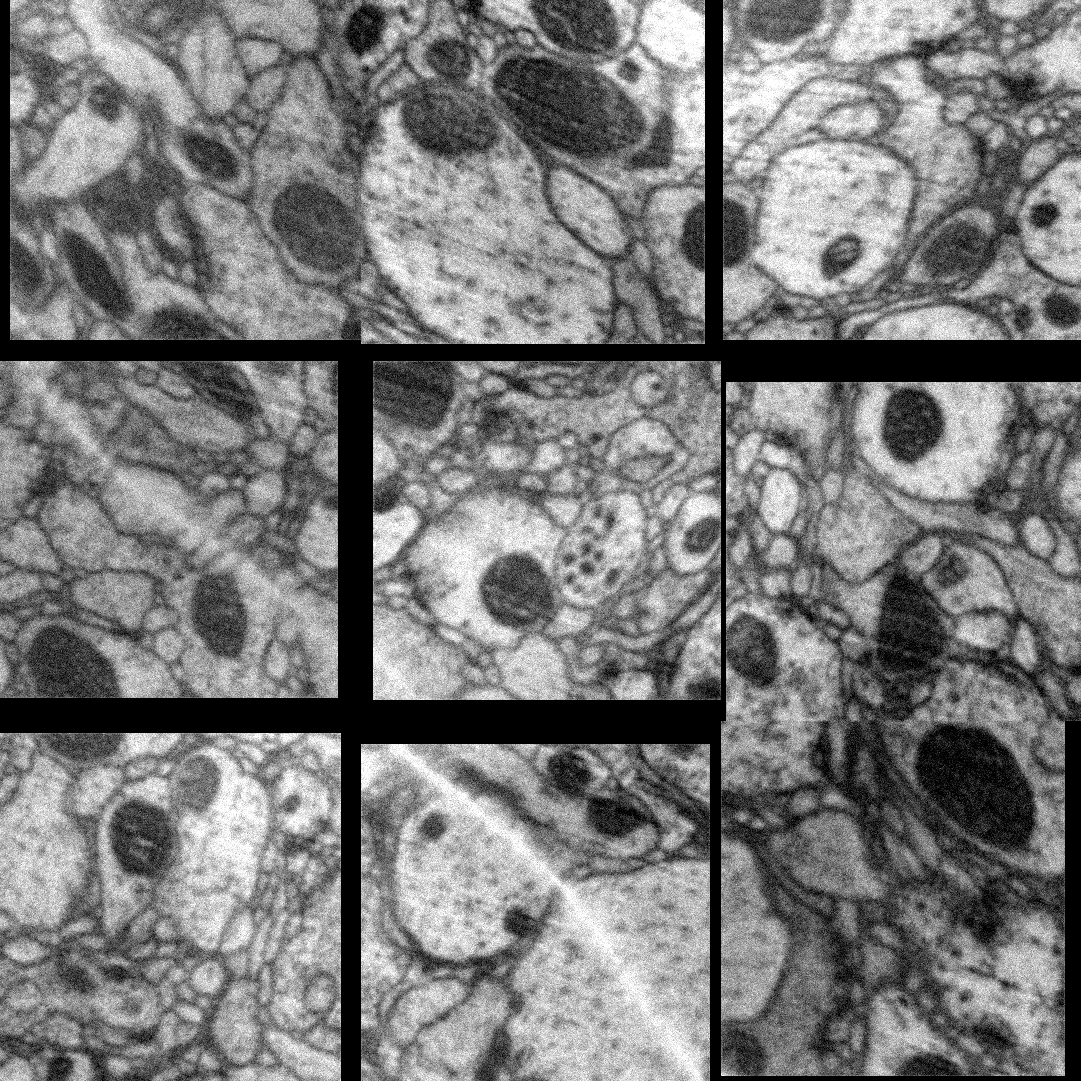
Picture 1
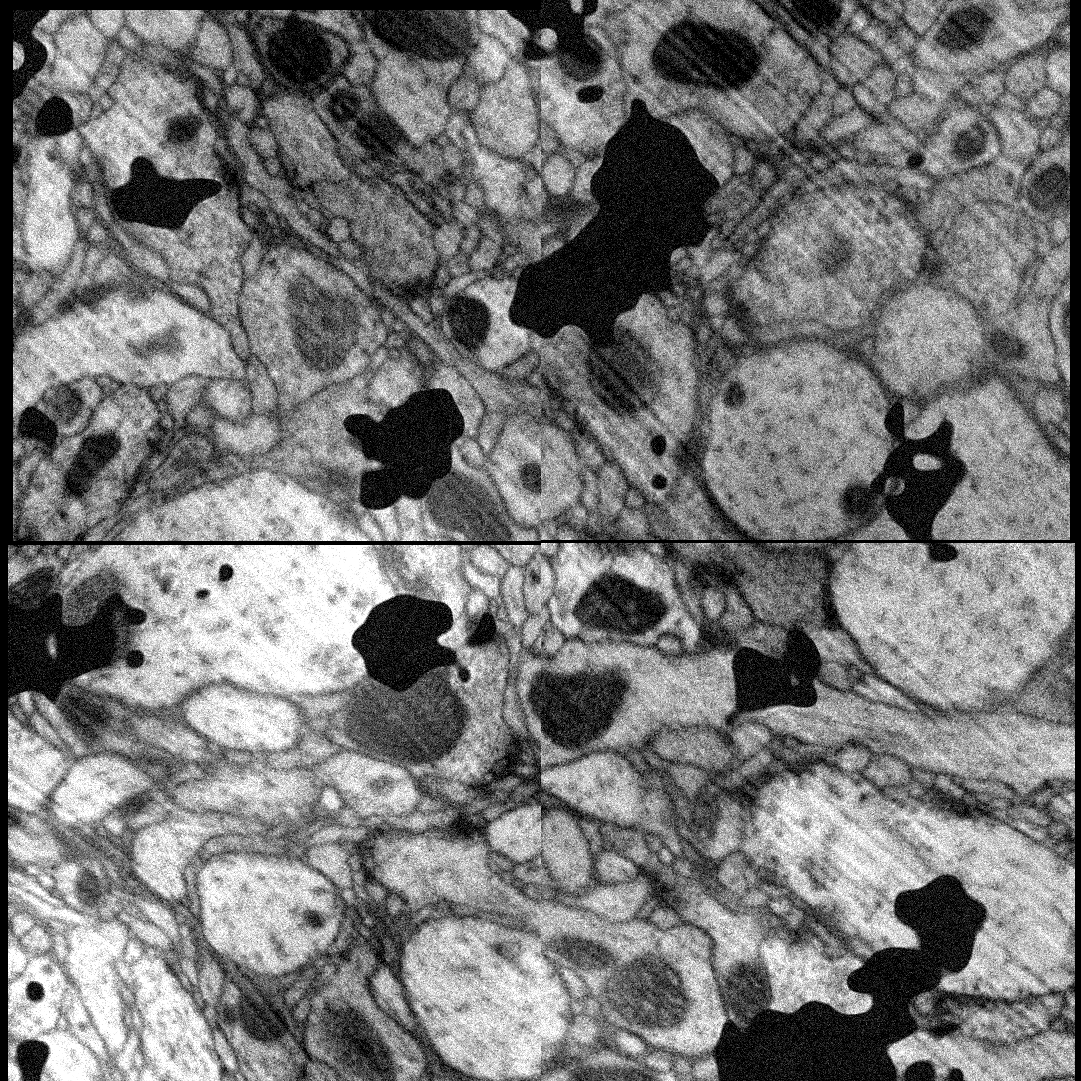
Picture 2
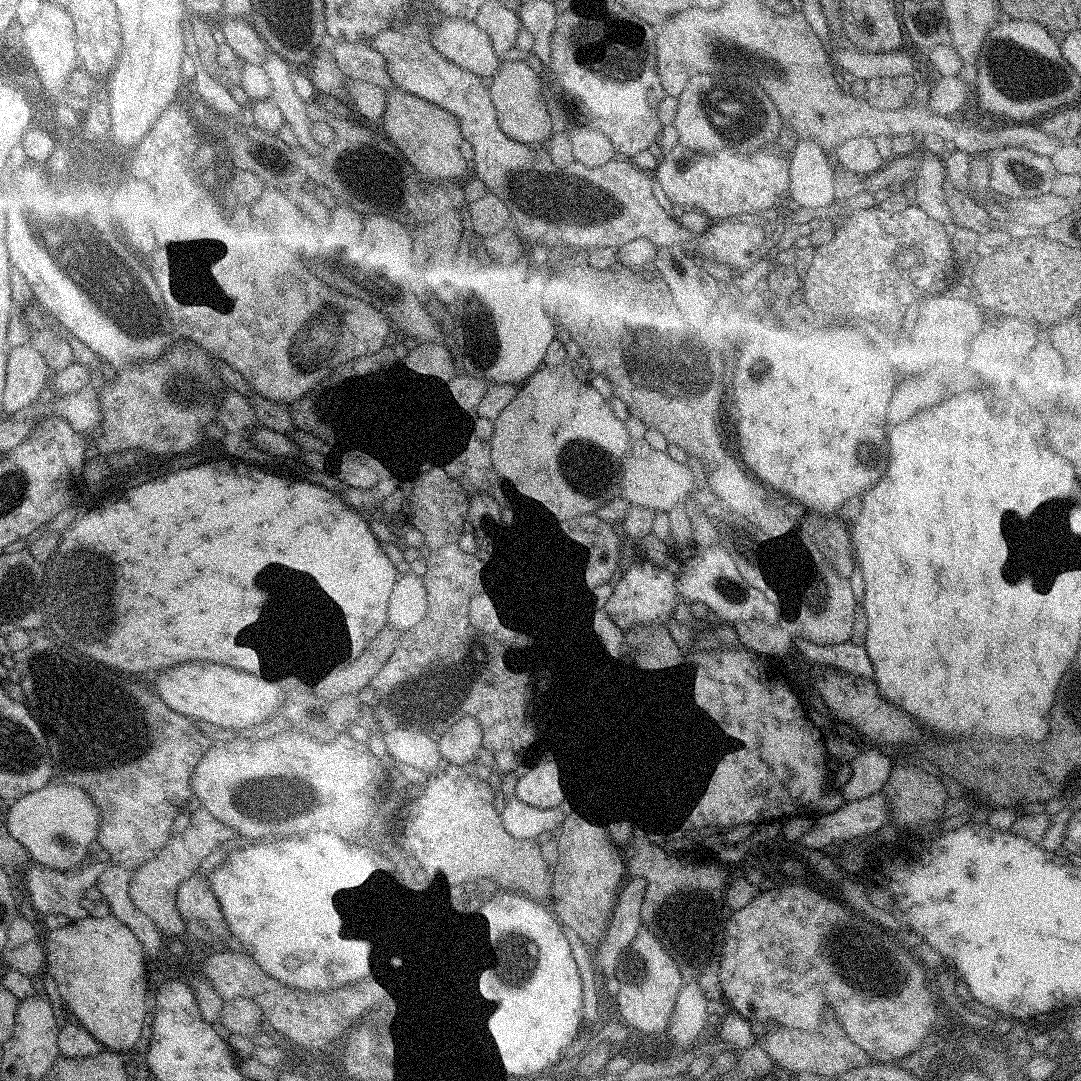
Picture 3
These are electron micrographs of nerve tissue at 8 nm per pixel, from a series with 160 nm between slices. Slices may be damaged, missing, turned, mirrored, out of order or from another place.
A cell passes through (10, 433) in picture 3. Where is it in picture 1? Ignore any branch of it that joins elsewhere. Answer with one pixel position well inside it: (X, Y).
(316, 207)

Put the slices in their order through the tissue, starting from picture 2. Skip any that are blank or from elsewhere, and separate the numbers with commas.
2, 3, 1

